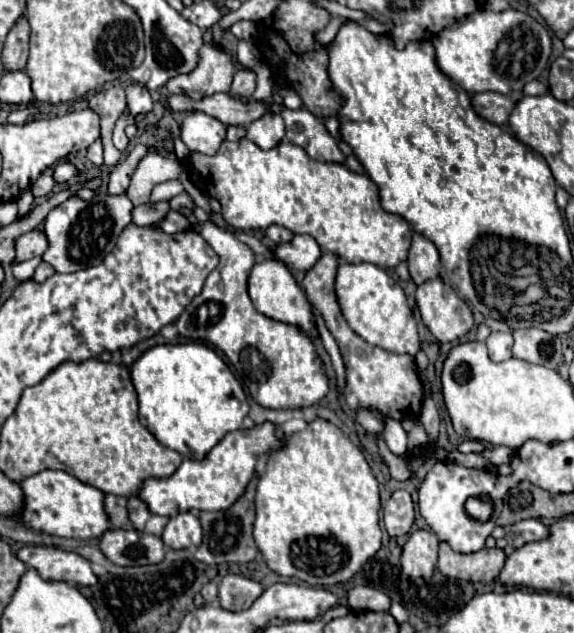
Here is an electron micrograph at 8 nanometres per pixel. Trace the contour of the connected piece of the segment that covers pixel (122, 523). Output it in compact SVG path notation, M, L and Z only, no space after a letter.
M105 495L105 513L115 527L127 527L127 499L117 495Z

